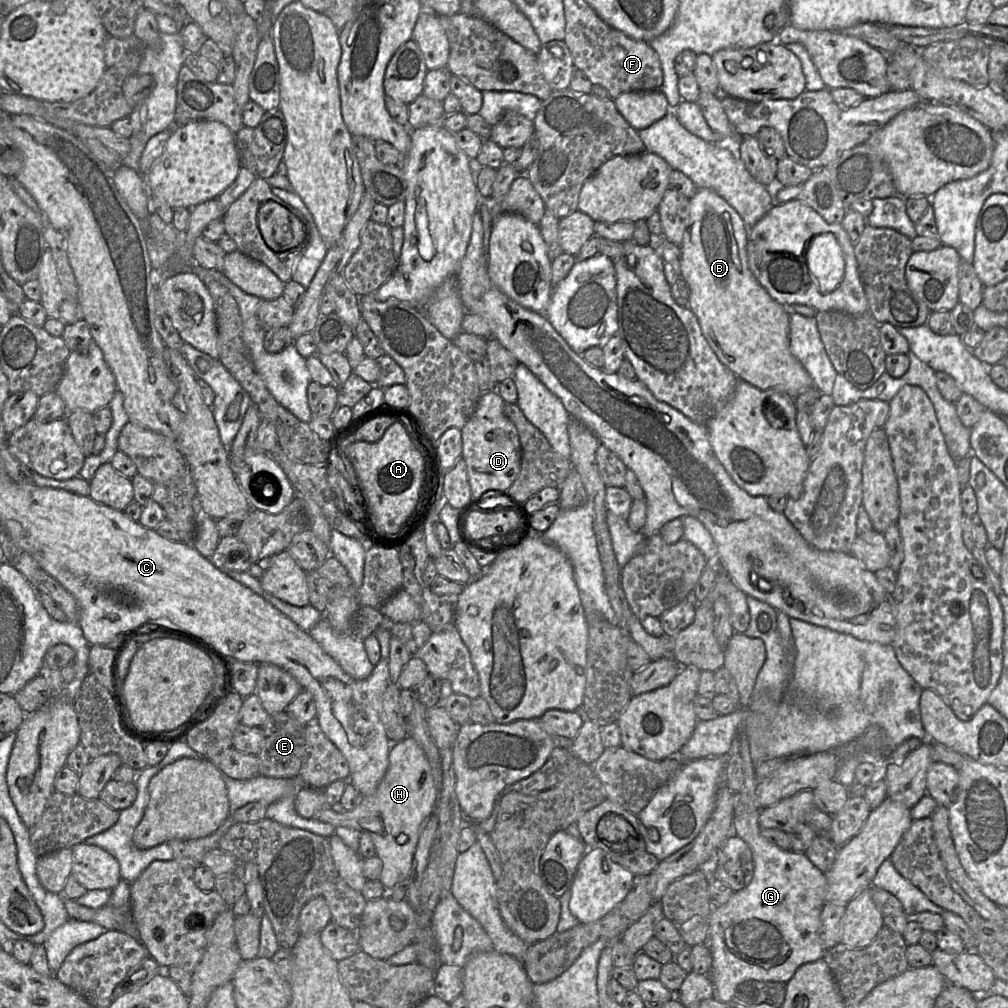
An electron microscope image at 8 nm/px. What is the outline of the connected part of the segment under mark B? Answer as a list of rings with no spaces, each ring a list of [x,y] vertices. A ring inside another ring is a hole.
[[[698,188],[695,195],[690,199],[690,214],[688,227],[684,233],[683,241],[680,245],[681,249],[681,274],[680,278],[684,279],[689,286],[690,295],[688,307],[696,316],[701,331],[709,346],[716,354],[718,359],[728,367],[740,380],[755,386],[760,390],[778,389],[785,391],[791,396],[796,397],[801,391],[808,389],[813,385],[813,380],[799,362],[799,360],[792,354],[789,345],[789,313],[786,307],[773,300],[768,292],[759,284],[754,277],[748,265],[747,257],[747,241],[748,241],[748,228],[737,213],[737,211],[728,204],[716,192],[707,188]]]

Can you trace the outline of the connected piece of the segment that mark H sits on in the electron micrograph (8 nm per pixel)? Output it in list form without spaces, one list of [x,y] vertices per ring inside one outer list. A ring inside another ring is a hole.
[[[407,736],[398,743],[392,743],[388,759],[388,769],[375,792],[361,797],[354,809],[337,813],[325,806],[313,817],[331,824],[335,829],[347,827],[370,836],[376,856],[383,864],[379,882],[387,892],[408,881],[421,831],[427,819],[434,813],[439,793],[430,764],[414,738]]]

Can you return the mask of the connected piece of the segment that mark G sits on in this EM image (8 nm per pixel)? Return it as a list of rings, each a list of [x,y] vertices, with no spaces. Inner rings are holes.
[[[754,774],[748,776],[740,792],[736,794],[732,833],[742,839],[752,851],[754,874],[751,882],[735,891],[729,901],[712,909],[709,917],[708,947],[712,954],[710,978],[714,985],[714,997],[722,1002],[734,999],[737,986],[746,980],[788,981],[804,964],[823,958],[826,949],[820,938],[821,912],[825,905],[827,879],[804,853],[782,850],[769,843],[761,835],[760,809],[756,806]]]

